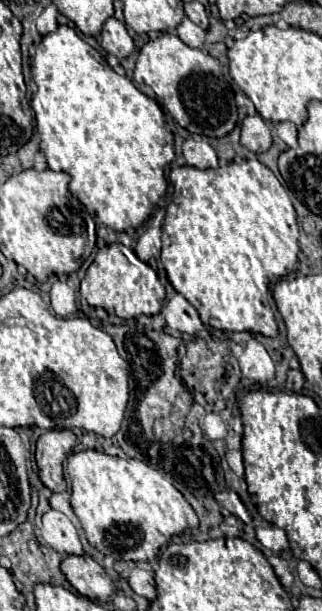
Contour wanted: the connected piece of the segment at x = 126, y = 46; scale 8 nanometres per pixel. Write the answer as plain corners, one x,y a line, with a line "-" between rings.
108,18
104,22
98,42
108,54
114,54
118,60
128,58
134,52
134,42
132,42
126,26
122,22
118,22
116,18

